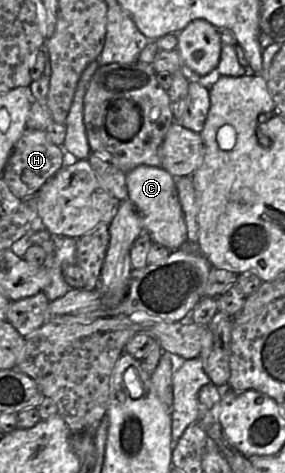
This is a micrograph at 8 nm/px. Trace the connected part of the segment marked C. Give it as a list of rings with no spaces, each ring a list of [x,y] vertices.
[[[139,165],[126,173],[128,199],[134,205],[144,232],[154,243],[178,250],[187,241],[187,229],[174,177],[162,167]]]

